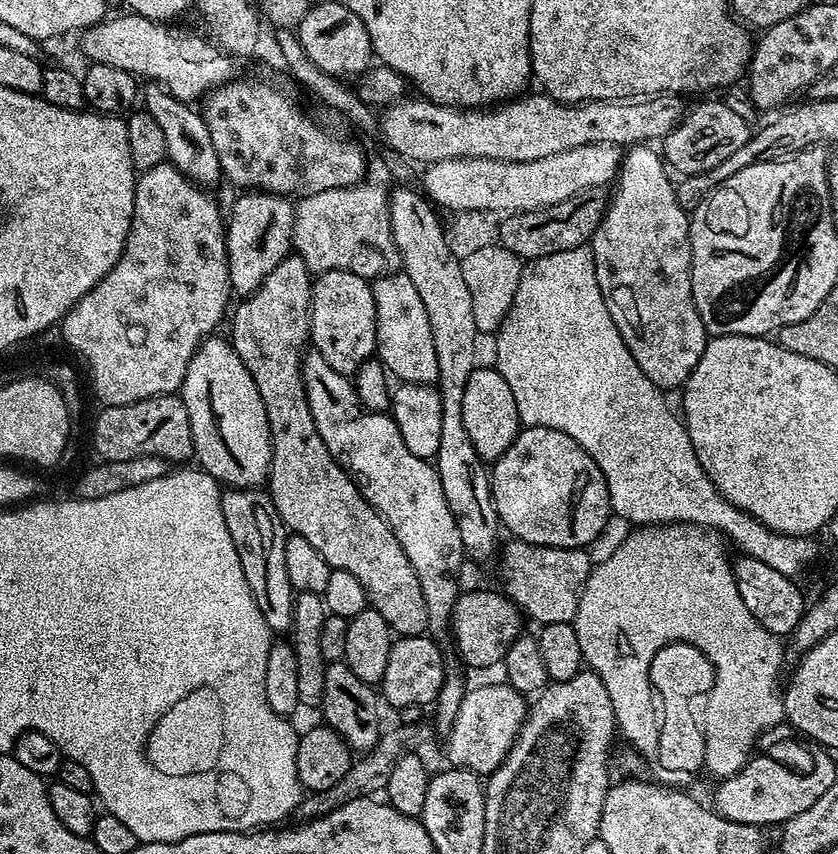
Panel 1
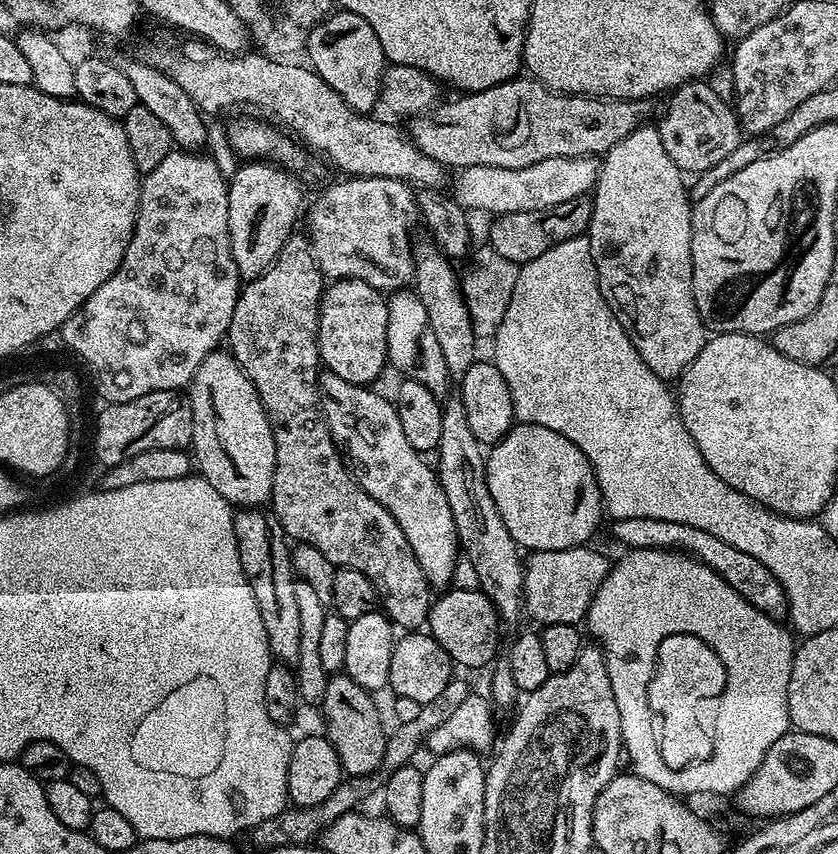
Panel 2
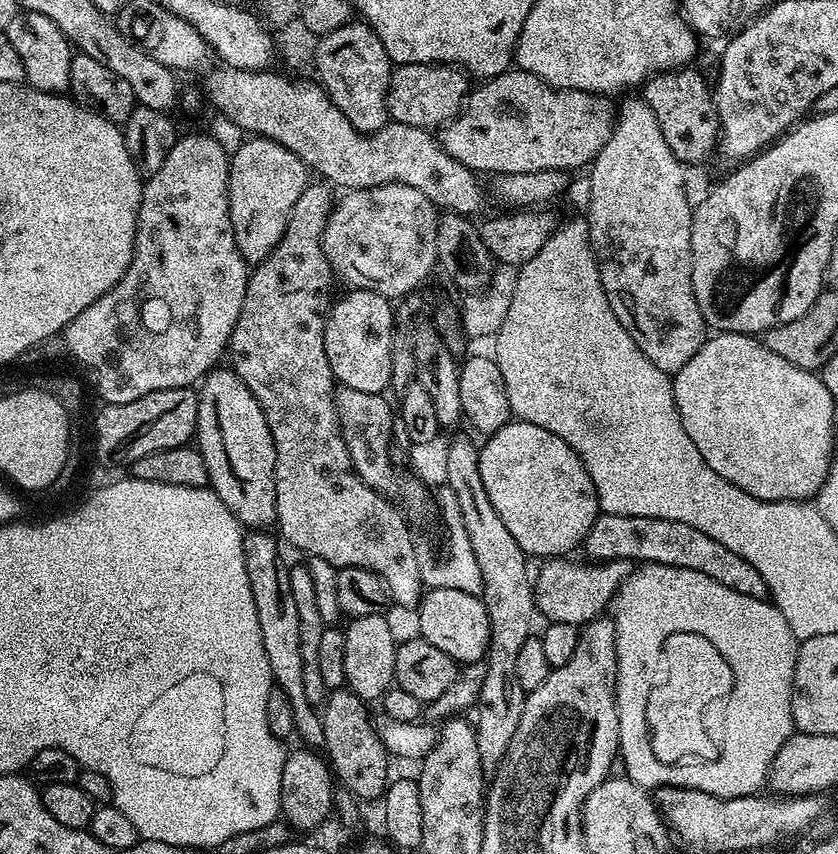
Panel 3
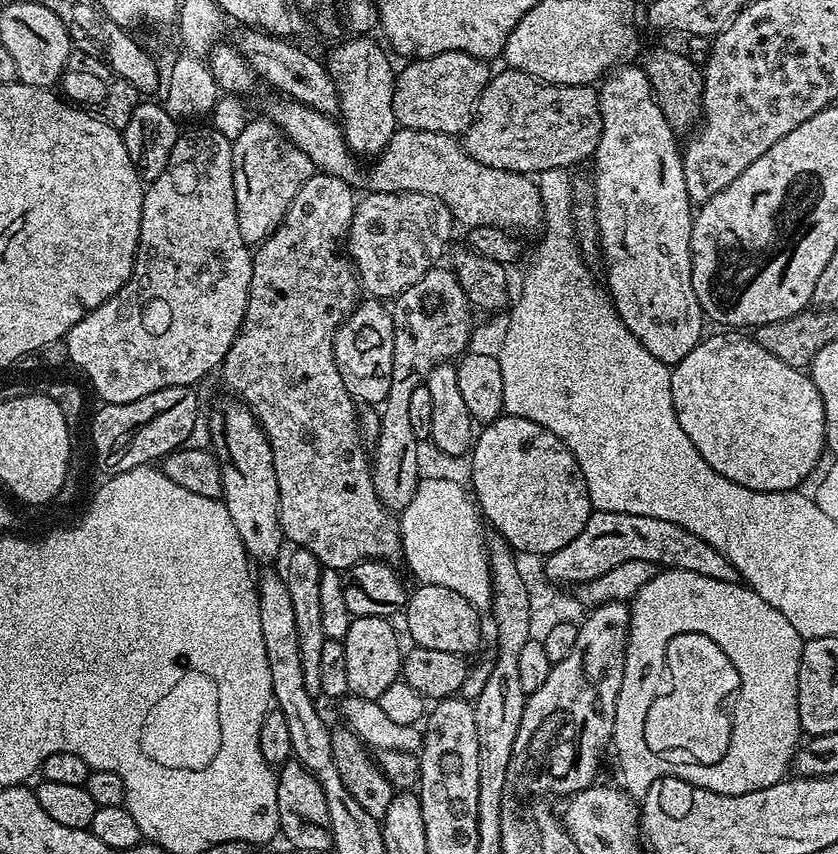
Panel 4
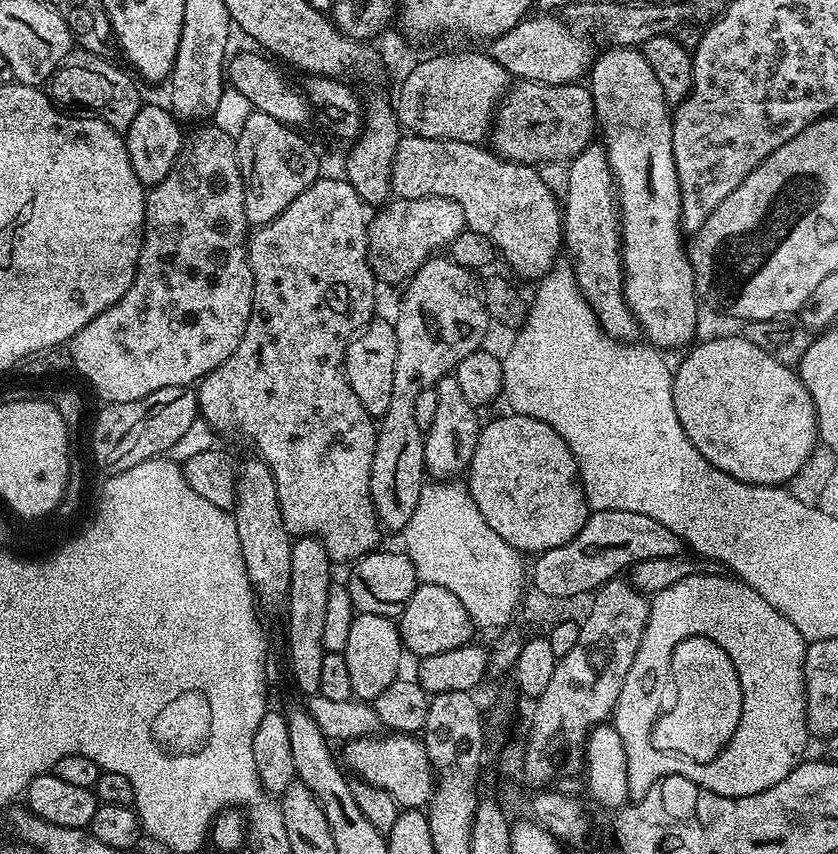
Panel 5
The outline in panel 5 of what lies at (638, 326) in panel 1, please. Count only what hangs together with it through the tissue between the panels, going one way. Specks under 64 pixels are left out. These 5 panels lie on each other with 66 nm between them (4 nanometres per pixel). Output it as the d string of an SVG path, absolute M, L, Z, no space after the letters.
M614 48L595 57L590 69L590 87L594 98L596 122L602 143L608 149L612 178L616 181L616 202L620 209L620 243L624 258L624 297L640 323L643 339L657 350L691 345L697 339L696 323L700 308L696 279L680 227L680 187L672 153L670 105L662 94L662 85L650 70L640 48Z

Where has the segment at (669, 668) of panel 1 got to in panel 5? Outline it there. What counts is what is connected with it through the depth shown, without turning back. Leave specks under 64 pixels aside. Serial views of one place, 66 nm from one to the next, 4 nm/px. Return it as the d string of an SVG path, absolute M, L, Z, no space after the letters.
M691 636L683 639L671 652L669 677L670 684L676 690L676 698L669 709L667 707L657 716L651 730L651 741L656 749L692 760L696 764L713 761L733 737L741 720L741 682L733 660L718 646L716 640L705 636Z

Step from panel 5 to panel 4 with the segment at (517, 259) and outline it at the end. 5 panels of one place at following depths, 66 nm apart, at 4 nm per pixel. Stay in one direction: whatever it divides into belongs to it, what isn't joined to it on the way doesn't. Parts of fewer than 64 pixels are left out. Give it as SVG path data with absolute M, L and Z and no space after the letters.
M280 98L272 108L270 119L283 130L286 138L290 138L290 142L294 142L294 146L298 146L298 150L302 150L302 154L306 154L306 158L310 158L313 169L342 178L357 189L364 188L368 192L430 194L430 198L442 201L450 210L453 221L457 225L464 224L465 229L486 226L521 234L520 232L532 232L535 228L537 231L543 225L545 200L540 196L537 181L522 172L507 172L494 170L494 166L482 166L482 162L470 158L463 143L455 136L397 127L390 142L379 157L369 163L372 165L365 170L363 176L356 165L359 164L357 157L352 155L344 140L343 127L333 117L296 100Z

